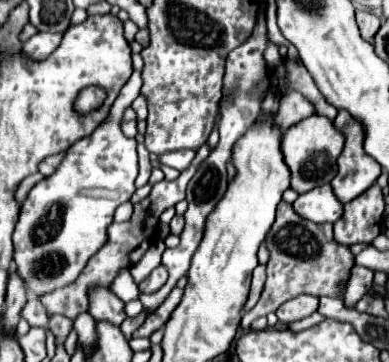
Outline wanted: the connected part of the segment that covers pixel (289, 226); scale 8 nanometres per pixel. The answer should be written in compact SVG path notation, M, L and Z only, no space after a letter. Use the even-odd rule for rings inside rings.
M280 202L276 212L276 222L266 238L266 246L270 250L268 260L268 278L264 292L258 300L258 304L242 316L242 328L248 330L252 320L266 316L270 312L276 312L278 306L282 306L286 300L292 300L300 294L310 296L332 296L338 298L342 294L342 284L348 282L350 270L354 268L354 254L348 246L342 246L334 240L332 224L314 224L304 218L300 218L292 204Z

